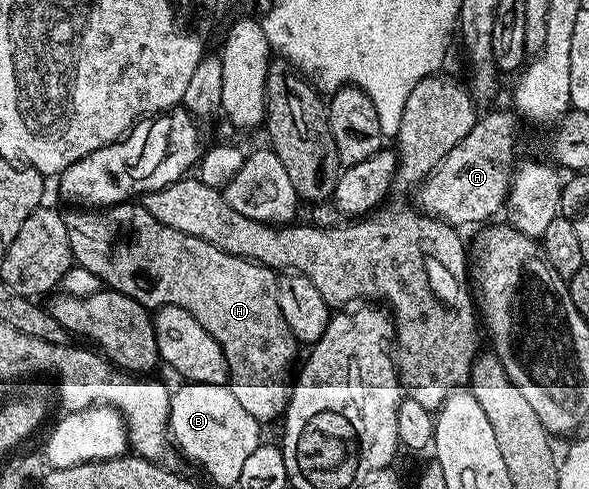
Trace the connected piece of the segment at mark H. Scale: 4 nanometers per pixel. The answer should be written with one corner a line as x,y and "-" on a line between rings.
131,200
108,210
99,208
88,212
83,208
75,209
79,210
63,214
69,232
72,259
96,274
110,289
119,290
125,296
137,299
143,306
185,308
185,312
189,312
189,316
193,316
193,320
197,320
197,324
201,324
205,332
209,332
209,336
217,340
227,361
229,385
235,391
239,403
245,407
245,412
249,412
249,416
253,416
261,424
267,424
275,417
278,419
289,397
287,369
295,358
297,341
291,335
289,324
285,324
285,316
281,316
281,304
277,304
279,280
276,271
251,258
219,250
197,236
177,232
177,228
169,228
161,224
161,220
153,220
153,216
145,212
142,204

